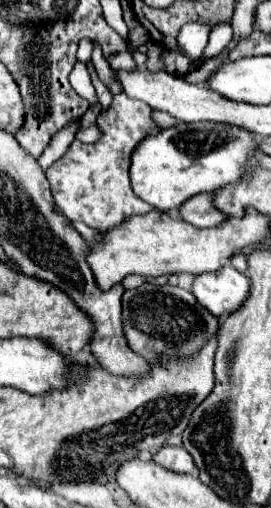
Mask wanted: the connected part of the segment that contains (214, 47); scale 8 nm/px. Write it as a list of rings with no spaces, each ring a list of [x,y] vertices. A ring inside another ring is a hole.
[[[219,22],[213,30],[211,30],[211,36],[209,36],[209,44],[203,52],[203,58],[213,58],[217,56],[225,46],[227,42],[233,38],[233,28],[229,22]]]

